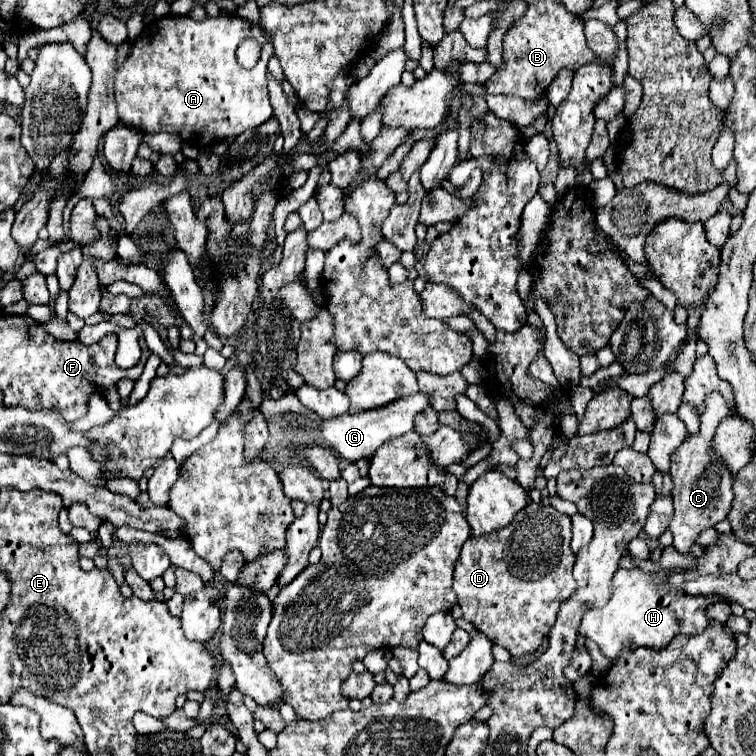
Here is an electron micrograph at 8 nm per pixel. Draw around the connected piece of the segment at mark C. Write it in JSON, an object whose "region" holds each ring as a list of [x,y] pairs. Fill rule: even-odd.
{"region":[[[711,392],[711,396],[707,396],[707,400],[705,400],[705,410],[699,416],[701,418],[699,432],[695,436],[689,434],[685,438],[685,442],[671,454],[671,476],[675,482],[671,496],[673,496],[675,516],[673,516],[669,528],[675,536],[673,546],[681,554],[687,554],[689,548],[695,544],[697,536],[703,530],[713,528],[717,522],[725,520],[731,510],[733,476],[731,476],[731,472],[727,472],[727,466],[723,464],[723,460],[719,460],[719,456],[715,456],[715,452],[711,452],[711,440],[715,436],[715,428],[729,414],[733,414],[733,410],[727,406],[723,396],[719,396],[719,392]]]}

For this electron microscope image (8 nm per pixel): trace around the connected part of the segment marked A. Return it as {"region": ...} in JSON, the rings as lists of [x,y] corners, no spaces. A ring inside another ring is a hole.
{"region":[[[177,14],[157,18],[143,28],[141,36],[133,42],[127,62],[115,74],[115,98],[119,120],[139,130],[141,134],[175,132],[183,138],[183,142],[189,142],[197,148],[209,148],[225,138],[239,136],[241,132],[257,128],[271,118],[271,104],[265,80],[267,62],[271,56],[273,46],[261,34],[261,30],[235,14],[223,14],[217,18],[207,18],[203,22],[195,22],[189,16]],[[247,38],[257,40],[261,46],[261,58],[251,70],[241,68],[235,60],[237,46]]]}

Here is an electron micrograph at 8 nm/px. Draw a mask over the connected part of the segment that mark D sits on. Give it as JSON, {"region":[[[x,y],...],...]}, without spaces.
{"region":[[[529,502],[519,516],[499,532],[485,536],[471,536],[459,554],[459,564],[453,572],[453,590],[457,592],[463,618],[471,622],[479,632],[483,632],[493,644],[499,644],[511,652],[513,658],[533,654],[543,638],[549,634],[551,624],[559,612],[559,604],[567,600],[577,588],[571,574],[575,564],[575,554],[571,552],[571,520],[565,514],[559,514],[551,506]]]}

